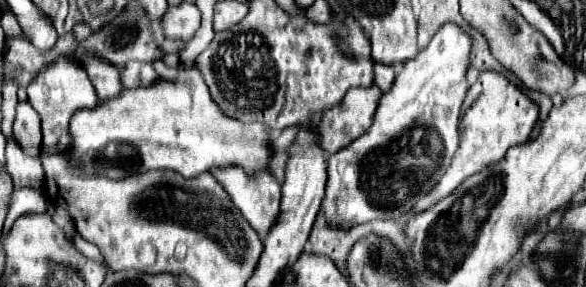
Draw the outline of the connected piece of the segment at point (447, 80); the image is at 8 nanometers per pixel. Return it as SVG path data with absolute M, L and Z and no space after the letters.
M445 23L431 39L431 43L415 57L415 59L409 59L401 73L395 77L395 83L391 87L391 91L383 93L381 101L379 101L379 107L375 111L375 117L373 117L373 125L357 139L353 139L349 145L341 147L337 153L333 153L329 159L327 159L327 187L325 187L325 197L323 197L323 213L325 213L325 219L327 219L327 225L331 227L351 227L351 225L359 225L359 223L367 223L371 219L377 219L377 217L387 217L387 209L409 209L413 203L417 203L425 191L429 191L445 173L445 169L449 167L451 159L453 159L453 153L457 151L457 145L459 145L459 115L461 115L461 103L465 99L465 93L469 89L469 83L465 81L465 75L469 71L469 61L471 61L471 47L473 47L473 37L463 29L459 27L457 23Z

